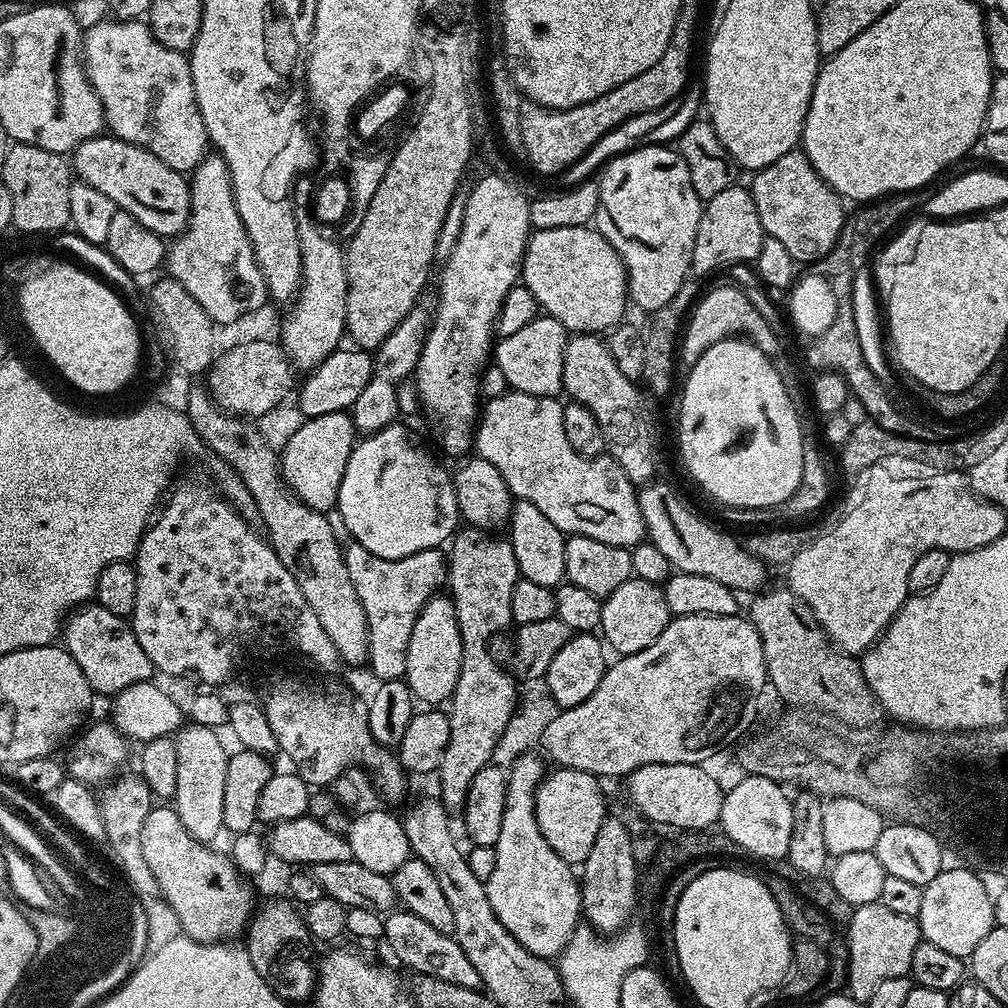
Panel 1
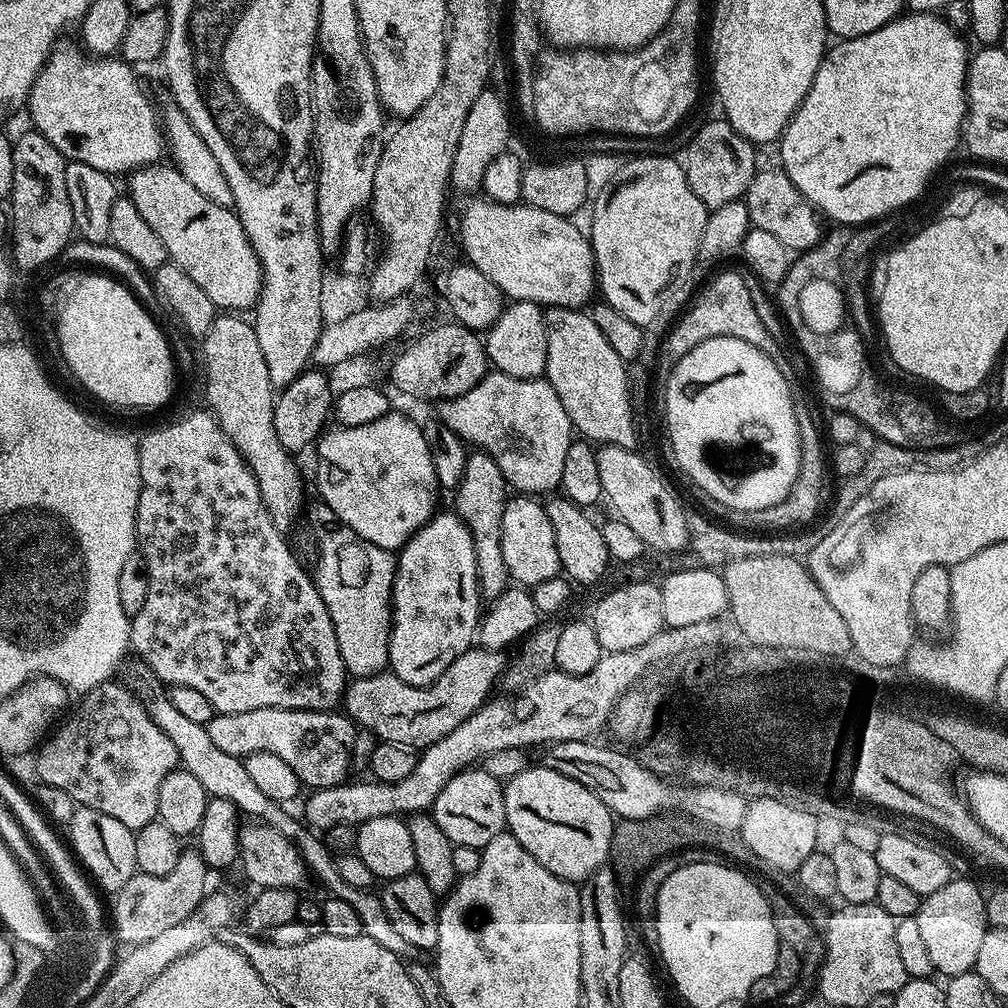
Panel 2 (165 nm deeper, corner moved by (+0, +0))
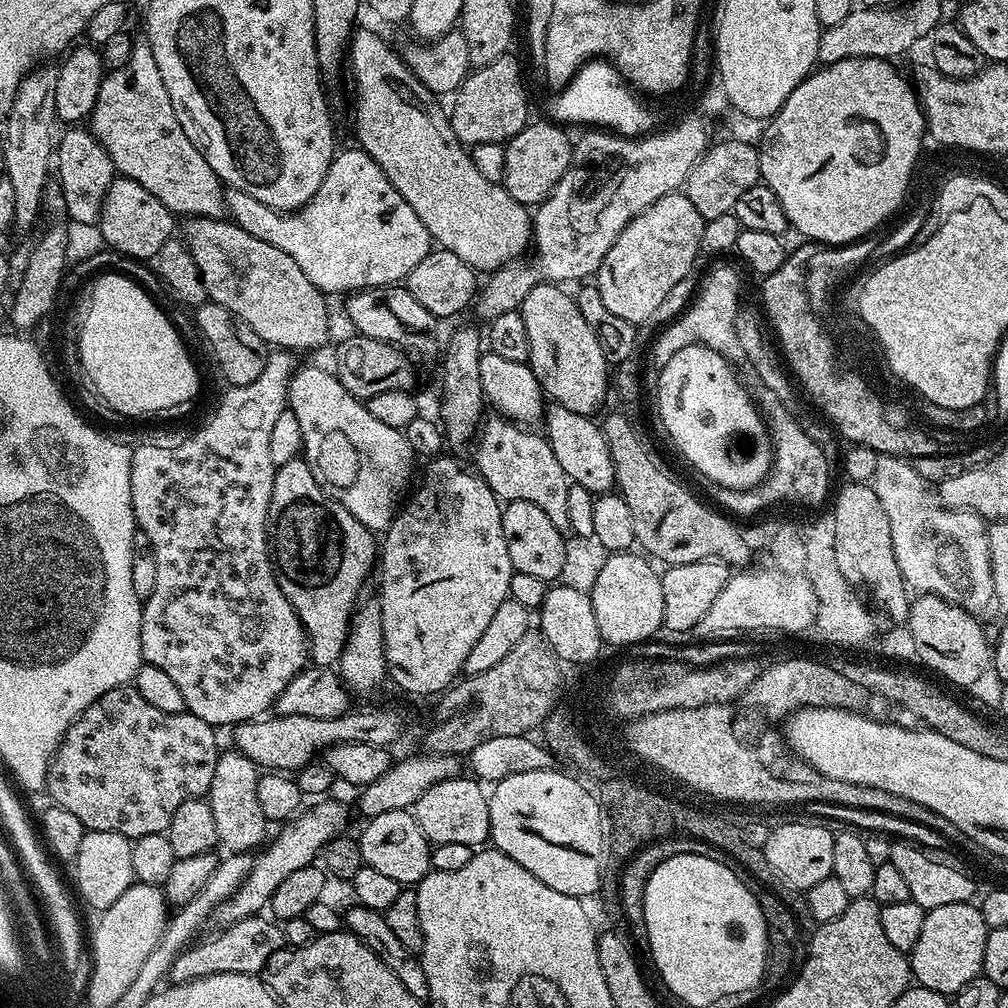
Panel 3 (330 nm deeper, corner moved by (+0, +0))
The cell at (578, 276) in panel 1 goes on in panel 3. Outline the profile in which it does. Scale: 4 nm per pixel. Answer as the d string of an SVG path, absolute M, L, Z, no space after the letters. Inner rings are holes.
M357 31L355 35L353 35L346 64L350 72L352 68L352 80L356 83L355 143L363 148L366 154L370 154L370 158L374 158L374 162L378 162L382 174L386 174L386 178L390 178L394 190L398 190L398 194L402 194L402 198L406 198L406 202L410 202L410 207L414 210L414 214L418 214L418 218L422 218L422 226L426 226L426 230L432 235L433 241L435 241L439 247L458 254L458 258L462 258L462 262L466 262L480 274L491 274L496 269L512 261L521 259L521 257L529 251L532 243L532 216L530 215L529 209L525 207L525 205L519 204L514 198L510 198L510 194L504 189L503 184L495 184L485 178L483 174L478 174L478 166L474 166L471 151L469 151L465 145L461 144L458 134L454 134L454 126L452 125L445 105L443 108L443 106L440 105L443 103L438 99L436 93L431 92L431 90L408 69L408 63L404 61L403 55L401 55L399 51L395 52L378 33Z

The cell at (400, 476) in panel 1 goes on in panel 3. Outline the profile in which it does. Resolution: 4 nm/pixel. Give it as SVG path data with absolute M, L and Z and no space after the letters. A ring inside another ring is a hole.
M300 366L293 372L288 383L287 409L298 418L303 444L302 456L308 461L310 474L314 474L318 486L322 486L322 490L334 498L334 502L346 506L346 510L350 510L350 514L354 514L354 518L358 518L358 522L362 522L362 526L369 528L372 533L380 534L387 530L405 495L404 487L412 476L414 453L403 431L378 422L378 418L370 414L367 403L350 394L350 390L342 386L334 372L326 372L315 366Z

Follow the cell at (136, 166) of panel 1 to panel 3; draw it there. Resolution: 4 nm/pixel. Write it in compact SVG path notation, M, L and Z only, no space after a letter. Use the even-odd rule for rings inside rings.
M194 216L183 224L182 239L202 274L211 303L226 306L273 349L311 353L329 343L330 307L325 293L312 285L290 255L246 234L228 218Z

